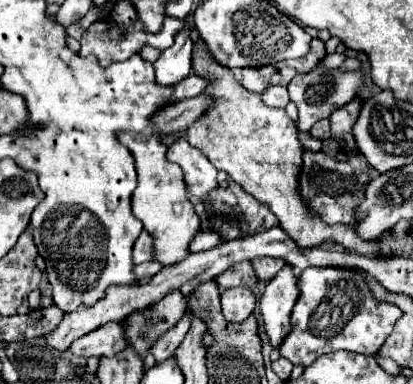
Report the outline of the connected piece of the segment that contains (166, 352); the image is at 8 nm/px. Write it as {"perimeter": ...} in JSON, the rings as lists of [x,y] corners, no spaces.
{"perimeter":[[[184,315],[184,317],[186,317],[184,321],[180,321],[172,331],[162,335],[162,339],[158,339],[156,345],[152,347],[152,355],[156,357],[158,363],[162,363],[162,361],[166,361],[166,359],[170,359],[174,355],[176,347],[182,343],[186,331],[190,329],[190,315]]]}

